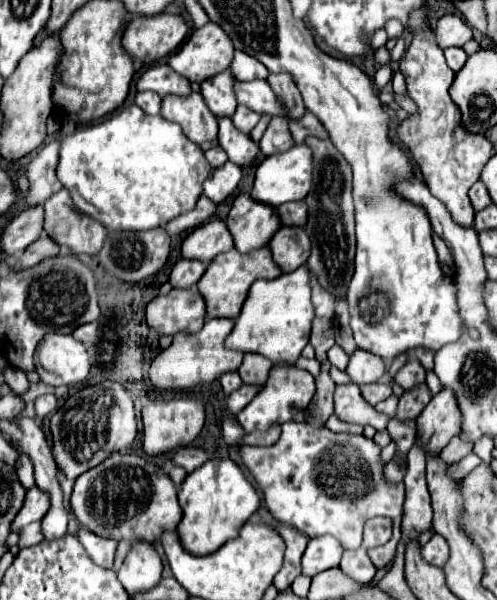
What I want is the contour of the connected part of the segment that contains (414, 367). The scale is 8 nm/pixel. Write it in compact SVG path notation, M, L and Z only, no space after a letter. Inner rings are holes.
M412 361L412 363L406 363L394 377L394 381L404 389L404 391L410 391L418 385L422 385L426 381L426 371L424 367L420 365L420 361Z

